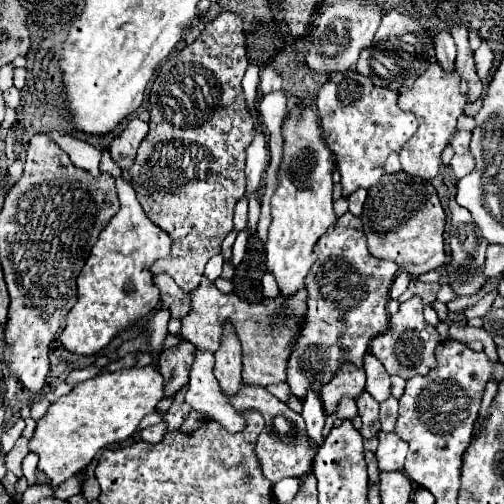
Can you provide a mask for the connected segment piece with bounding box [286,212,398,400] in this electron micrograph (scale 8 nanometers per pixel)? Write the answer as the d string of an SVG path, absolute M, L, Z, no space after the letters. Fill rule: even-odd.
M350 212L340 216L338 222L328 228L328 232L318 240L314 254L316 254L316 262L306 278L306 290L308 290L306 324L300 332L300 340L294 344L294 352L288 360L288 370L286 370L288 374L286 382L290 384L292 394L300 400L306 396L308 388L314 388L316 392L320 392L320 388L334 376L340 364L354 362L356 366L362 366L370 340L388 328L390 314L386 310L386 304L390 302L390 286L398 270L394 262L378 260L368 252L362 220L360 216L354 216Z

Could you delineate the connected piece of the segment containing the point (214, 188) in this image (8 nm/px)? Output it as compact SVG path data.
M222 12L204 26L200 38L184 46L174 58L168 58L160 66L150 92L150 132L142 140L136 152L136 162L128 170L136 198L146 216L172 238L168 258L158 260L150 270L154 274L170 274L186 292L192 292L200 284L206 262L220 252L226 234L234 228L234 206L246 194L244 150L254 138L254 124L240 84L246 66L248 56L242 20L234 12Z

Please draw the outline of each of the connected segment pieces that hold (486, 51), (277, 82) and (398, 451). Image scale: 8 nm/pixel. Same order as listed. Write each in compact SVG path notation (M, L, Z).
M482 42L480 48L478 48L476 54L474 54L474 62L476 62L476 66L478 66L478 72L480 72L480 78L482 78L482 80L488 78L488 72L490 72L490 68L492 68L492 60L494 60L494 54L492 54L490 46L488 46L486 42Z
M266 66L262 70L262 76L260 76L260 90L262 94L268 94L268 92L276 92L282 88L282 76L272 68L272 66Z
M378 432L378 438L380 438L376 450L378 468L384 472L402 470L404 458L408 454L408 444L402 438L398 438L394 432Z

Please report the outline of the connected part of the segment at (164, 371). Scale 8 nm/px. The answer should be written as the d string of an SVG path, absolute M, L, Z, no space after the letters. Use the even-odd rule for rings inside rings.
M180 340L176 346L160 354L158 370L164 376L166 396L176 394L188 382L188 374L192 368L192 350L196 350L192 342Z

